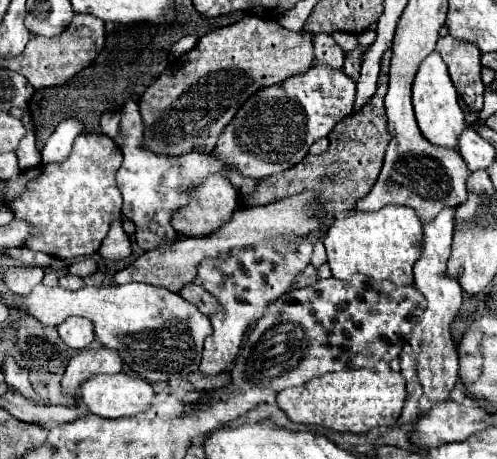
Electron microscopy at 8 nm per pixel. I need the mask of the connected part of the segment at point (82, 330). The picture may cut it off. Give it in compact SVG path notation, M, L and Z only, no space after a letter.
M68 317L62 325L58 325L60 339L72 347L72 349L84 349L94 339L94 329L90 321L84 321L84 317Z

